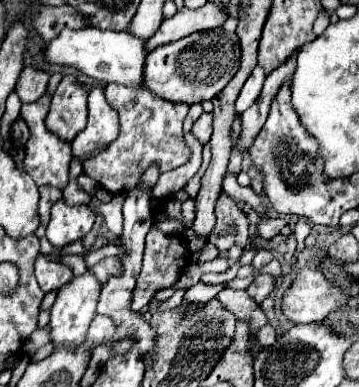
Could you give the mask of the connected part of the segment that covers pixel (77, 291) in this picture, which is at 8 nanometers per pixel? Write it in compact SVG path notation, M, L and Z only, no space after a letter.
M90 268L82 274L82 276L74 276L70 280L70 284L64 284L60 290L58 290L58 296L56 296L56 302L52 306L52 318L50 318L50 326L52 326L52 342L56 344L56 348L60 346L78 346L86 332L88 332L88 326L92 322L92 318L96 316L96 306L98 306L98 292L102 290L102 286L98 284L96 276L90 272Z

